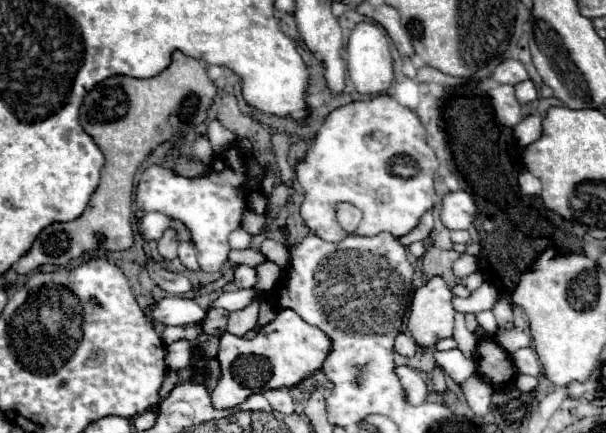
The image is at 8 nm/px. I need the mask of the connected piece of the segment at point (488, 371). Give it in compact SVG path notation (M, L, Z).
M482 340L478 344L478 374L488 380L494 388L508 386L516 378L516 368L508 358L508 352L492 340Z

